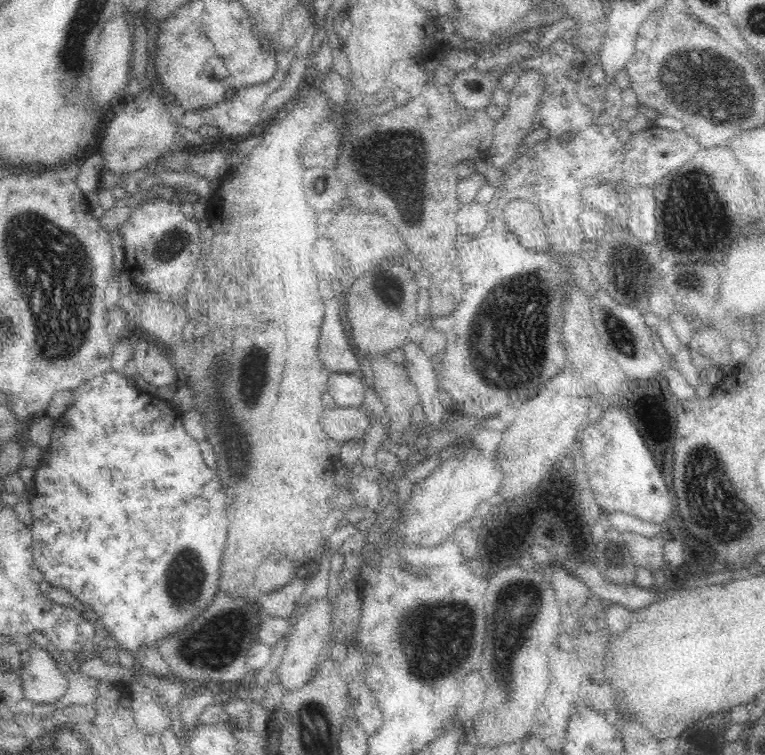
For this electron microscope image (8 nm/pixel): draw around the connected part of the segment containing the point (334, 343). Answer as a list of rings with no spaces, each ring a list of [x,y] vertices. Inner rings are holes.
[[[337,293],[325,302],[318,357],[331,373],[358,373],[361,362],[356,358],[346,333],[344,302],[346,298],[343,293]]]

